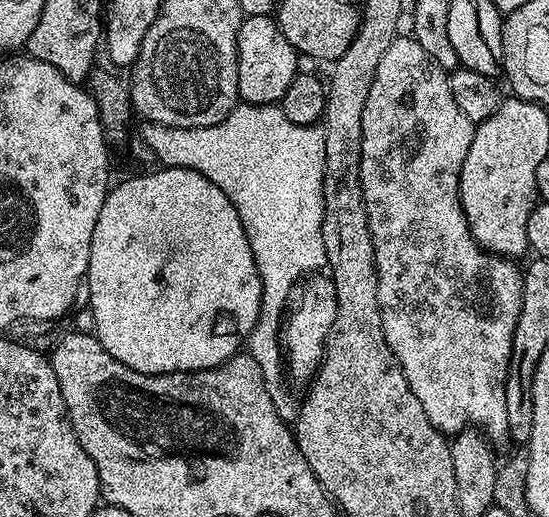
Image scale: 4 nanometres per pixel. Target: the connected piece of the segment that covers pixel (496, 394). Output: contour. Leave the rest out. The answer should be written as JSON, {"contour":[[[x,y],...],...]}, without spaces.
{"contour":[[[397,37],[393,41],[393,45],[389,45],[389,49],[385,49],[385,57],[381,57],[381,61],[377,65],[375,80],[369,89],[369,95],[365,97],[365,111],[361,117],[361,149],[359,150],[359,176],[361,177],[361,193],[365,201],[365,213],[369,221],[369,233],[371,240],[375,246],[375,272],[377,273],[377,289],[379,290],[379,308],[383,311],[383,328],[385,329],[385,341],[387,347],[395,356],[395,360],[399,362],[399,368],[405,373],[405,381],[409,381],[409,385],[413,389],[413,393],[417,397],[417,401],[421,401],[421,409],[425,409],[425,417],[429,417],[429,421],[439,431],[448,437],[454,437],[462,431],[468,429],[478,429],[492,441],[498,439],[506,440],[508,438],[507,430],[509,429],[509,417],[505,409],[505,381],[507,380],[507,366],[509,365],[509,357],[511,356],[511,342],[513,341],[513,333],[517,329],[517,321],[519,314],[523,308],[523,275],[514,267],[510,258],[502,255],[492,254],[490,251],[484,251],[479,246],[479,242],[471,235],[471,230],[467,224],[467,218],[463,212],[463,206],[459,200],[459,174],[465,165],[465,157],[469,153],[469,145],[475,136],[476,124],[469,121],[469,117],[465,117],[465,113],[461,113],[461,108],[458,107],[457,101],[453,101],[453,93],[449,89],[449,75],[443,68],[439,67],[429,57],[429,53],[425,53],[425,49],[421,49],[421,45],[417,45],[417,41],[413,37]]]}

